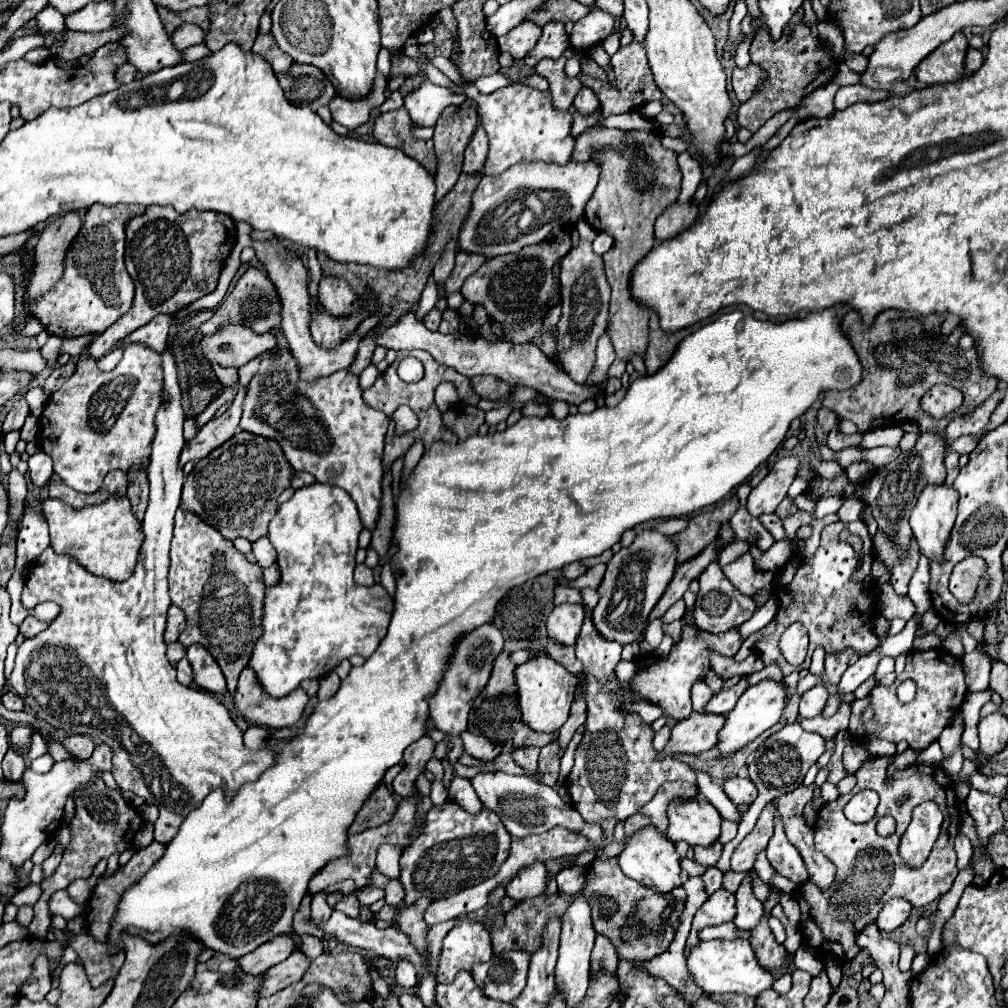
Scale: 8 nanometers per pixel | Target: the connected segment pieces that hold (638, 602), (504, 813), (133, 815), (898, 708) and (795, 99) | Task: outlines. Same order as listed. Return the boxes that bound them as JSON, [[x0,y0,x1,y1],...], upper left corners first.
[[592,529,676,643],[470,771,608,843],[28,779,142,939],[848,649,966,751],[738,9,836,133]]

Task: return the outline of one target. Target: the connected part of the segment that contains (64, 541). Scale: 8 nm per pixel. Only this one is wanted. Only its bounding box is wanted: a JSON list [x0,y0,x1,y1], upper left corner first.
[42,493,144,581]

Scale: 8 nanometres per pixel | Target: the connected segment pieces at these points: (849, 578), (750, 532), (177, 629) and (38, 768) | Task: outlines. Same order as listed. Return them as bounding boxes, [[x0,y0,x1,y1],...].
[[756,521,880,677],[730,483,774,551],[164,607,186,643],[30,753,54,773]]

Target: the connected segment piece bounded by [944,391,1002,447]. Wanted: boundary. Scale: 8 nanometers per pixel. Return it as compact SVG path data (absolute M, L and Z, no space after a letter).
M996 391L996 395L992 395L992 399L988 399L988 403L984 403L984 407L976 407L976 411L968 413L968 415L954 417L944 431L944 441L948 443L948 447L962 435L982 435L988 425L990 413L994 411L994 407L998 405L1000 399L1002 399L1002 395L1000 395L1000 391Z

